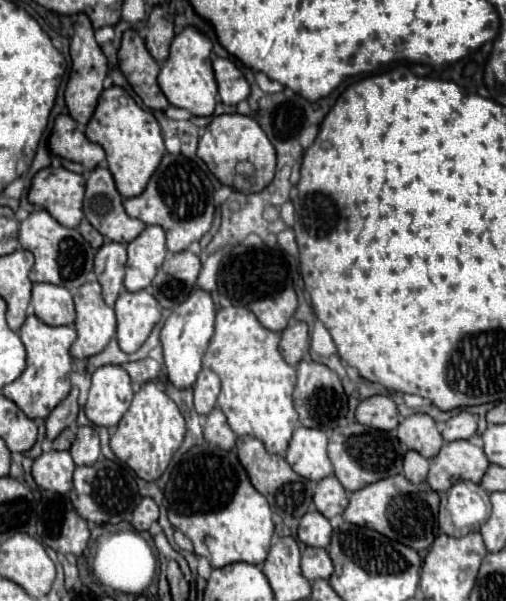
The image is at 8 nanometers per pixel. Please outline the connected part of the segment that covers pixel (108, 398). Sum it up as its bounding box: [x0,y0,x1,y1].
[85,365,133,427]

